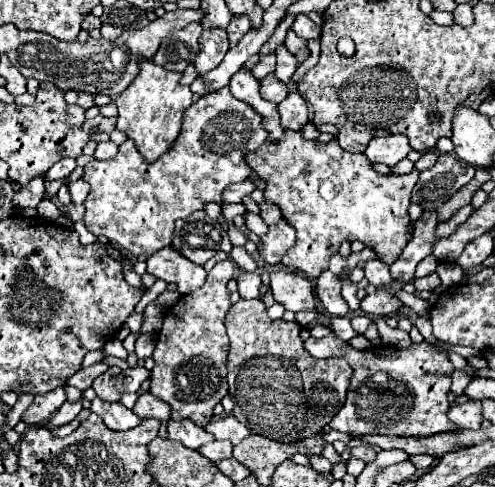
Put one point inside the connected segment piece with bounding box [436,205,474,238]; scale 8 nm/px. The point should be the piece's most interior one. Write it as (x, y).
(443, 229)

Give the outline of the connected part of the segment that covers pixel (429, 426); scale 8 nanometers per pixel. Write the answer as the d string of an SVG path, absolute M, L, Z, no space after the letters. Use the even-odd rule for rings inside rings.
M336 333L328 337L304 341L306 351L312 357L344 357L352 367L352 379L344 407L330 421L330 427L350 435L400 435L400 437L428 437L436 433L460 431L448 421L448 391L454 365L450 359L436 351L430 343L418 343L408 349L388 349L386 357L378 355L378 349L356 351Z

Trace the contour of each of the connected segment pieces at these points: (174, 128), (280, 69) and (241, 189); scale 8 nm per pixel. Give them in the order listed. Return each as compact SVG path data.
M138 57L138 69L140 71L134 77L134 81L116 97L118 107L116 129L124 131L136 143L142 157L148 163L152 163L158 157L162 157L180 135L182 115L192 105L192 91L190 87L180 85L182 73L154 65L152 59Z
M280 45L280 47L276 49L276 71L274 71L274 75L276 75L280 81L290 83L294 71L296 71L296 59L288 53L288 49L286 49L284 45Z
M246 179L242 183L234 183L232 187L224 189L224 205L228 205L228 203L240 203L242 197L250 195L254 189L256 189L256 185L250 179Z

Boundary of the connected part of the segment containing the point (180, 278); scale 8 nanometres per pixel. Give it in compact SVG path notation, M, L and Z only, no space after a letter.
M172 245L156 251L146 261L148 273L166 283L178 283L178 293L188 295L206 281L204 267L184 259Z

